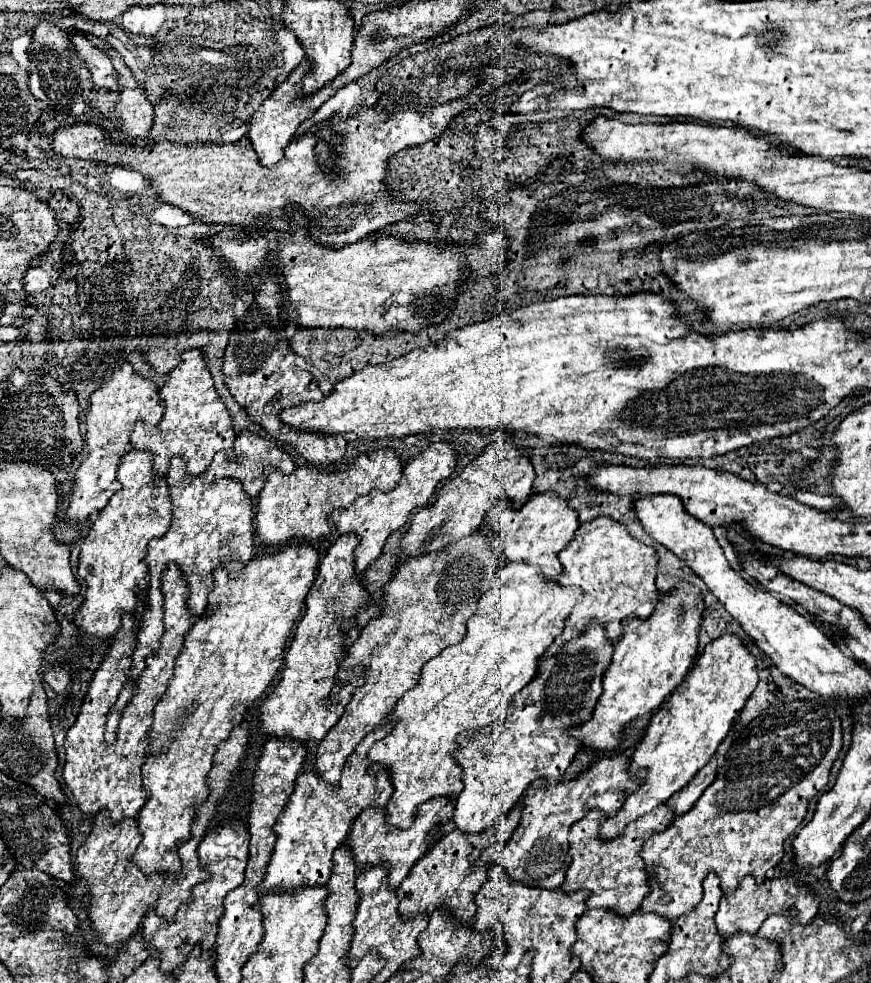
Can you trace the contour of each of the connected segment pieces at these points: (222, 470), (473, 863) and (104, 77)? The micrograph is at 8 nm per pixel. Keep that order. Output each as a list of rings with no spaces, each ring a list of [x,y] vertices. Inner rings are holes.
[[[242,431],[242,433],[238,433],[238,437],[236,437],[236,443],[234,443],[234,453],[236,453],[236,457],[234,459],[230,459],[228,461],[228,457],[214,457],[214,461],[212,461],[212,465],[206,469],[206,479],[208,481],[214,481],[216,477],[234,477],[234,479],[238,479],[238,481],[242,481],[244,483],[244,491],[248,491],[248,495],[254,499],[258,493],[260,493],[260,489],[262,489],[262,485],[264,485],[264,469],[266,469],[266,465],[276,465],[278,469],[282,469],[282,473],[292,473],[294,471],[294,461],[292,461],[292,457],[290,457],[290,453],[288,451],[284,451],[280,445],[278,445],[278,441],[274,441],[274,439],[264,439],[264,437],[260,437],[260,435],[256,435],[256,433],[252,433],[252,431]]]
[[[496,827],[482,831],[482,833],[462,833],[460,829],[454,829],[442,835],[432,849],[414,863],[408,877],[398,885],[396,895],[400,897],[400,913],[404,917],[412,917],[418,913],[432,913],[438,907],[446,909],[458,923],[470,923],[476,915],[476,903],[474,897],[480,889],[480,885],[486,881],[484,865],[480,865],[482,849],[496,843]]]
[[[76,33],[72,35],[72,41],[76,45],[76,51],[78,55],[88,63],[88,69],[92,73],[92,79],[94,79],[94,85],[96,89],[104,87],[104,89],[110,89],[110,91],[116,91],[118,87],[118,75],[112,67],[112,61],[106,53],[102,53],[102,49],[94,47],[84,35]]]

